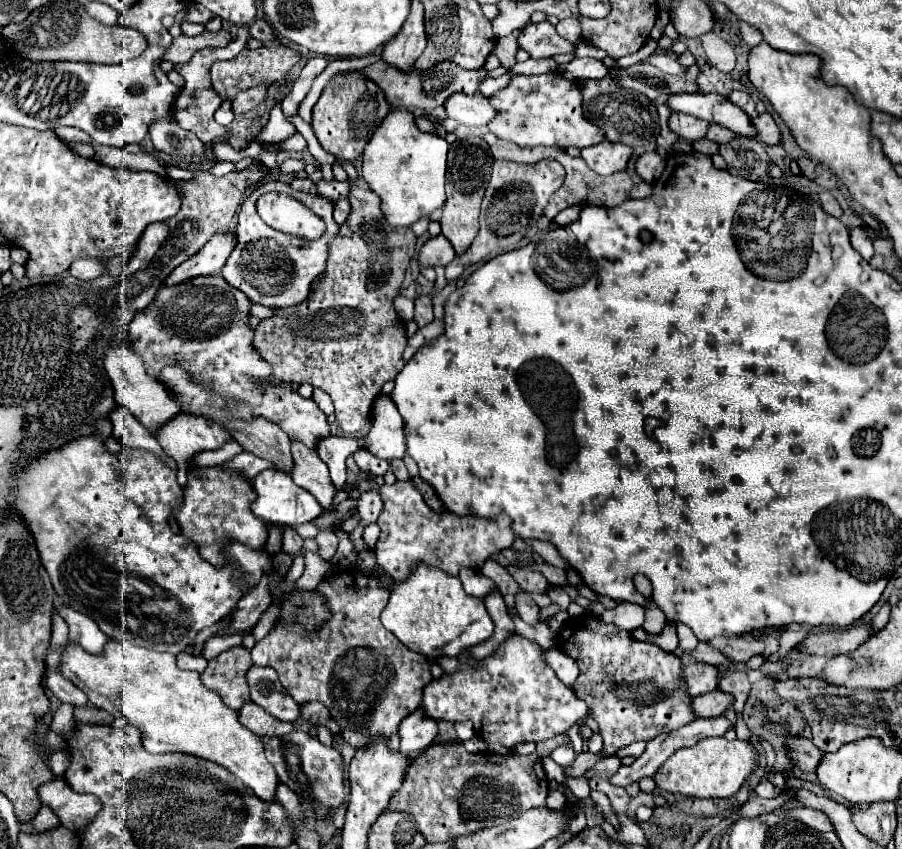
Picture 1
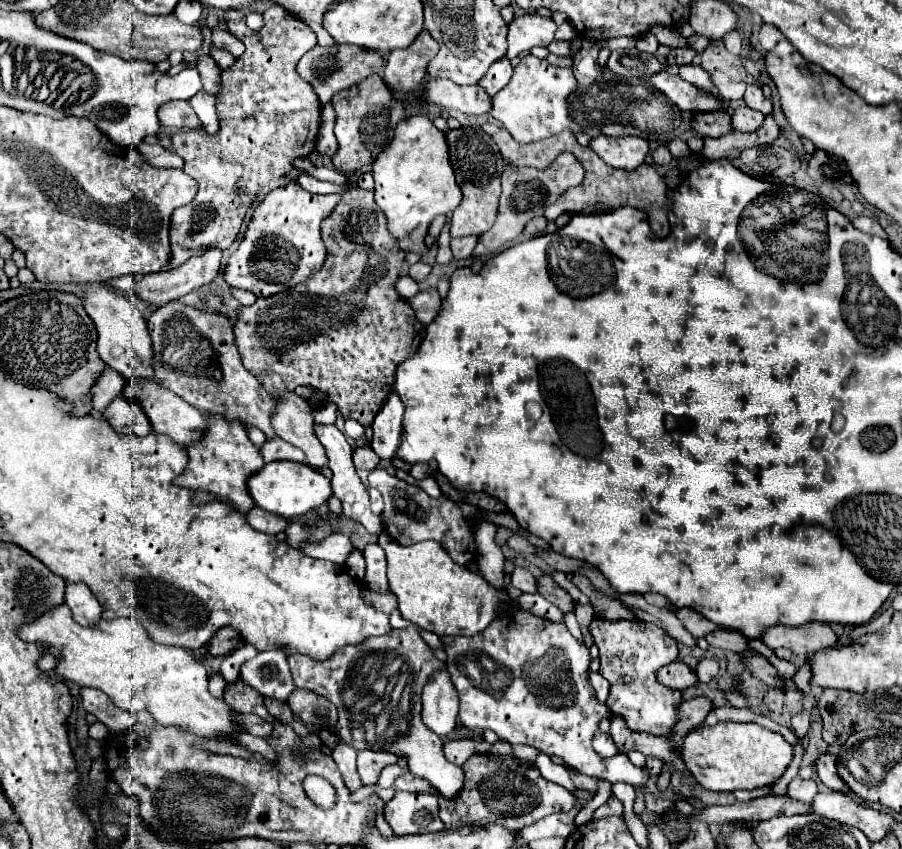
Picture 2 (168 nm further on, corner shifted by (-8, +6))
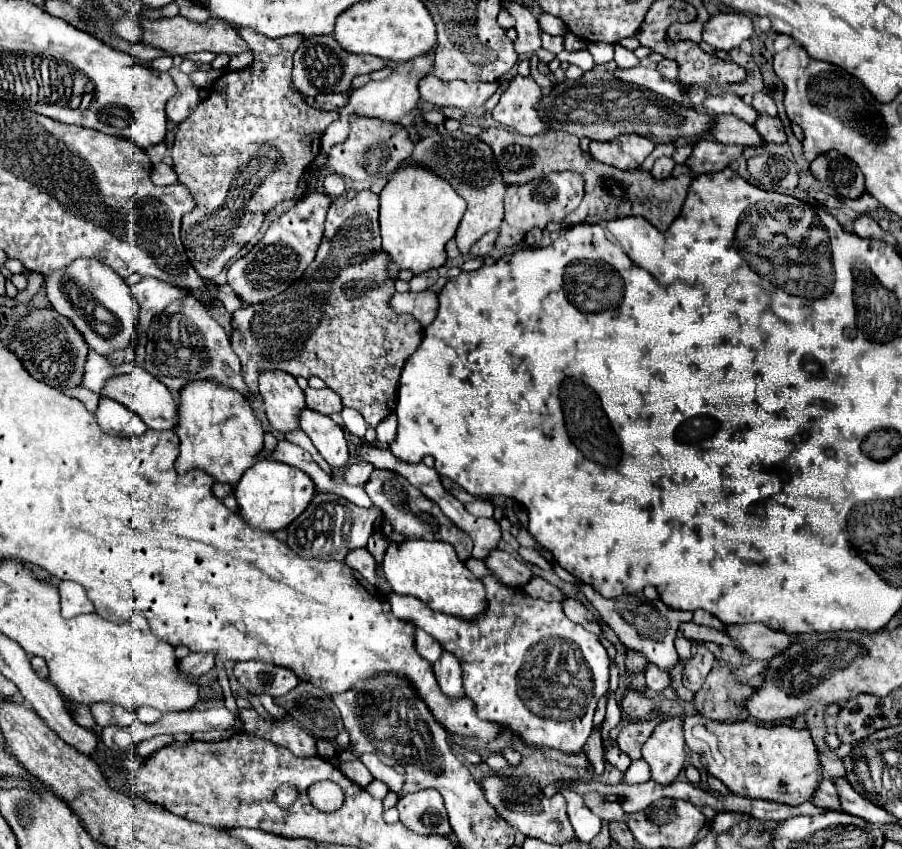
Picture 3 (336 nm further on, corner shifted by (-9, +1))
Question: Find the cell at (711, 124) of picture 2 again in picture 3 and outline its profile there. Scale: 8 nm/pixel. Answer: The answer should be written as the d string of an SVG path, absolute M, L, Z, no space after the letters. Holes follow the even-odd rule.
M731 114L717 116L717 122L711 134L715 136L717 142L723 142L723 144L737 144L745 148L757 148L765 144L761 134L753 126L749 126L747 122L741 122L739 118L733 118Z

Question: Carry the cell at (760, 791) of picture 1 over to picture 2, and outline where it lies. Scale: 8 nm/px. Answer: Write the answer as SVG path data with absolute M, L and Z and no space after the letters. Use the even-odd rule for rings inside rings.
M796 777L786 787L786 795L788 797L794 797L794 799L800 799L800 801L806 801L806 803L812 803L812 799L814 799L816 793L818 793L818 787L816 787L816 783L812 779L804 781L804 779Z

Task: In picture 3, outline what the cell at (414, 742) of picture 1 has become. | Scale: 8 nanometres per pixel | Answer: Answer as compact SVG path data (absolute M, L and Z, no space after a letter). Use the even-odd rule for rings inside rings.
M443 650L441 658L433 664L433 672L437 676L437 682L441 686L441 690L451 696L451 698L457 698L457 696L463 696L463 682L461 682L461 662L455 658L455 654Z

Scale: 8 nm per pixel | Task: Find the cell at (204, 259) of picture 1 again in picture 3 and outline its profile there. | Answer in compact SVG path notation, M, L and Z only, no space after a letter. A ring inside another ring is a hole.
M141 278L131 288L131 296L139 304L139 330L147 330L155 314L165 310L169 302L187 294L185 290L177 290L175 286L169 286L167 282L161 282L157 278Z

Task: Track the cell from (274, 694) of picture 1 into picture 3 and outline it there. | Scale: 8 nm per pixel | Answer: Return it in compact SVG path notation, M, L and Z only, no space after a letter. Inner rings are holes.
M237 662L235 678L251 694L269 694L273 698L287 694L299 684L291 670L263 662Z

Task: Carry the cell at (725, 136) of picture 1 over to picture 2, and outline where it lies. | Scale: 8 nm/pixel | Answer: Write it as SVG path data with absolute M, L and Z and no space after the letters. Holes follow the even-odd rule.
M740 107L732 113L732 129L734 131L752 131L752 129L758 129L764 121L764 115L762 113L756 113L748 107Z

